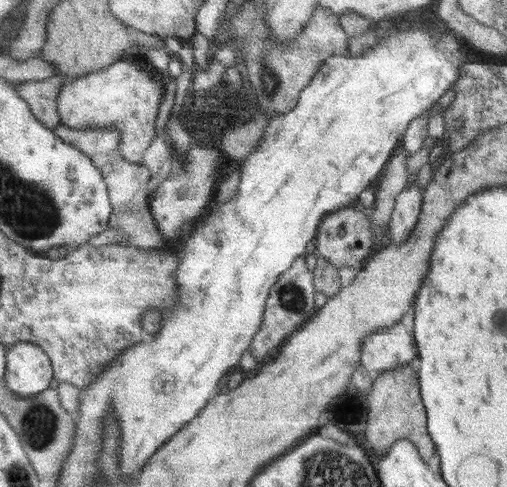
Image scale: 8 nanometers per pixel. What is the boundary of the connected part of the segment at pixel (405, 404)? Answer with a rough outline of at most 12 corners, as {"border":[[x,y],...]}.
{"border":[[381,371],[361,395],[376,458],[395,441],[434,445],[415,372]]}

